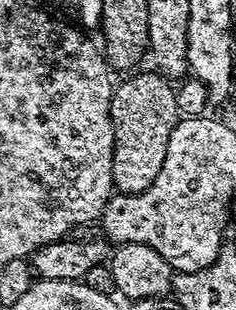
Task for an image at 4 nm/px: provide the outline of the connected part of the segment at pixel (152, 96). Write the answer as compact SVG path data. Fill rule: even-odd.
M154 69L136 70L123 84L111 92L111 124L113 125L113 169L111 185L118 194L145 193L169 153L169 137L180 121L176 88Z

